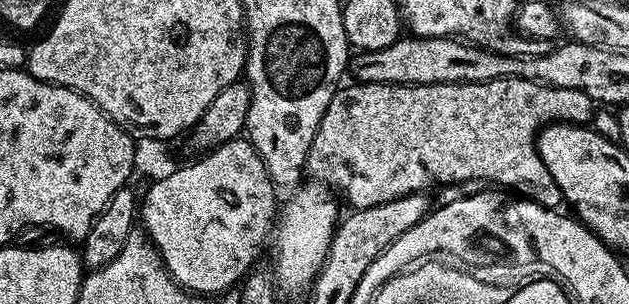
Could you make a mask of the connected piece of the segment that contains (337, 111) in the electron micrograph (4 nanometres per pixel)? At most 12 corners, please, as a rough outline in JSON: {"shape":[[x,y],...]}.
{"shape":[[343,85],[304,170],[355,210],[484,180],[541,206],[576,88]]}

